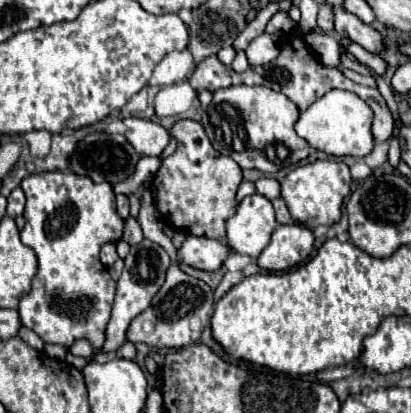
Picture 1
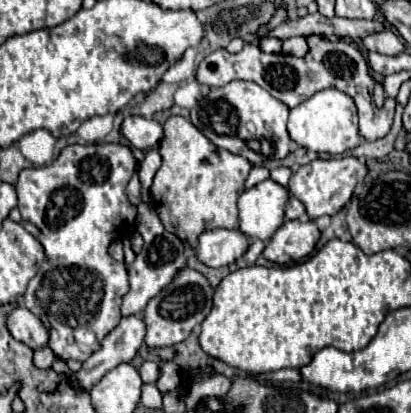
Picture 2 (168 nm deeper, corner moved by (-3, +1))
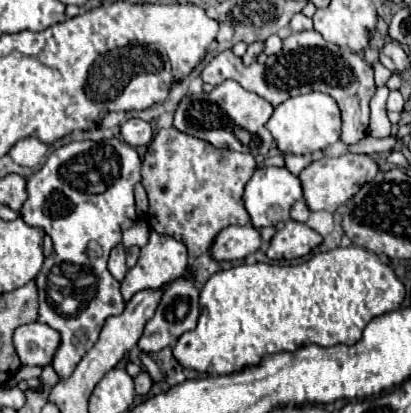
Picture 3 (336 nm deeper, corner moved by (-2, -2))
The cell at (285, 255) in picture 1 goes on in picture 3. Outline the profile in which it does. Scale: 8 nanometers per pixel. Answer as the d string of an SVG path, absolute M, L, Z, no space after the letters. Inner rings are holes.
M287 220L277 234L271 238L267 256L271 260L293 260L307 256L313 248L317 248L323 242L323 238L311 230L307 224Z

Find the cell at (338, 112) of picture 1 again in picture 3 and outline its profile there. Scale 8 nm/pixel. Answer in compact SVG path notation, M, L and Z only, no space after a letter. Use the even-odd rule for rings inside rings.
M311 92L303 96L293 96L283 104L275 106L271 120L267 120L267 130L271 132L277 148L283 154L313 154L335 144L341 134L341 112L337 102L321 92Z

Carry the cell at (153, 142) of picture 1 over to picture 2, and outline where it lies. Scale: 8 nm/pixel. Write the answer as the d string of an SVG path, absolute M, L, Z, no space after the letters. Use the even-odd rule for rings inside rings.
M128 115L122 121L120 133L132 143L132 147L142 149L142 151L158 147L158 143L164 137L164 129L158 121L144 119L144 117L138 117L138 115Z

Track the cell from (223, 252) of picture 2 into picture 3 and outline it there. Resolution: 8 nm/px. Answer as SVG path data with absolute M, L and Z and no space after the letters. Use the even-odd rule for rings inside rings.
M251 224L245 226L227 226L215 238L211 250L217 262L221 260L243 260L247 254L253 254L261 248L261 234Z

